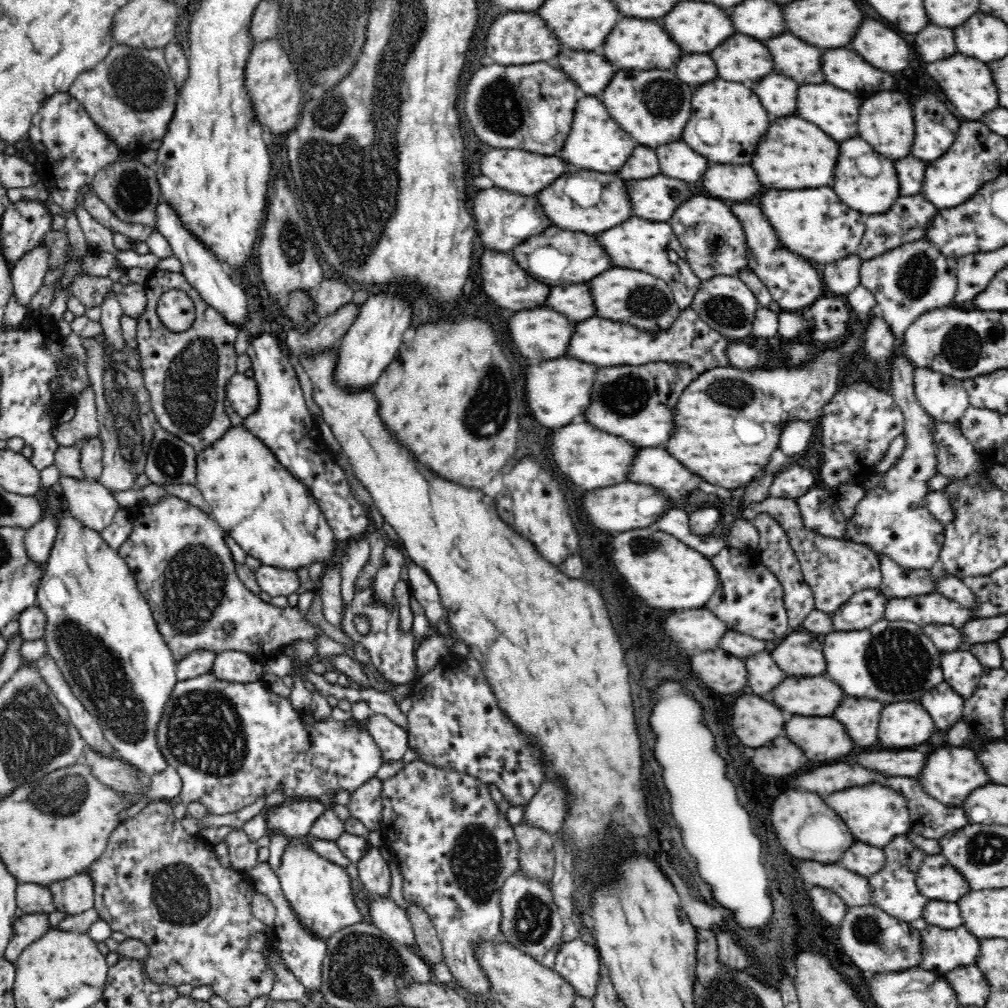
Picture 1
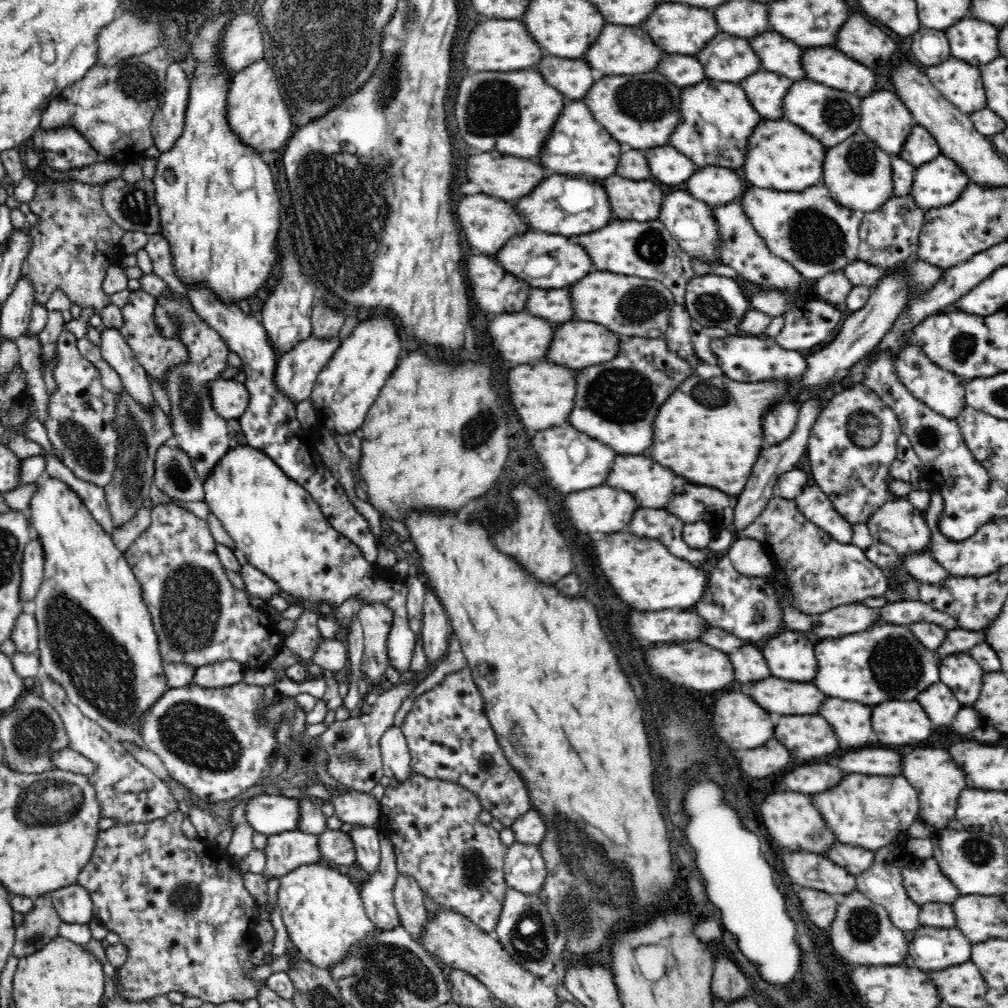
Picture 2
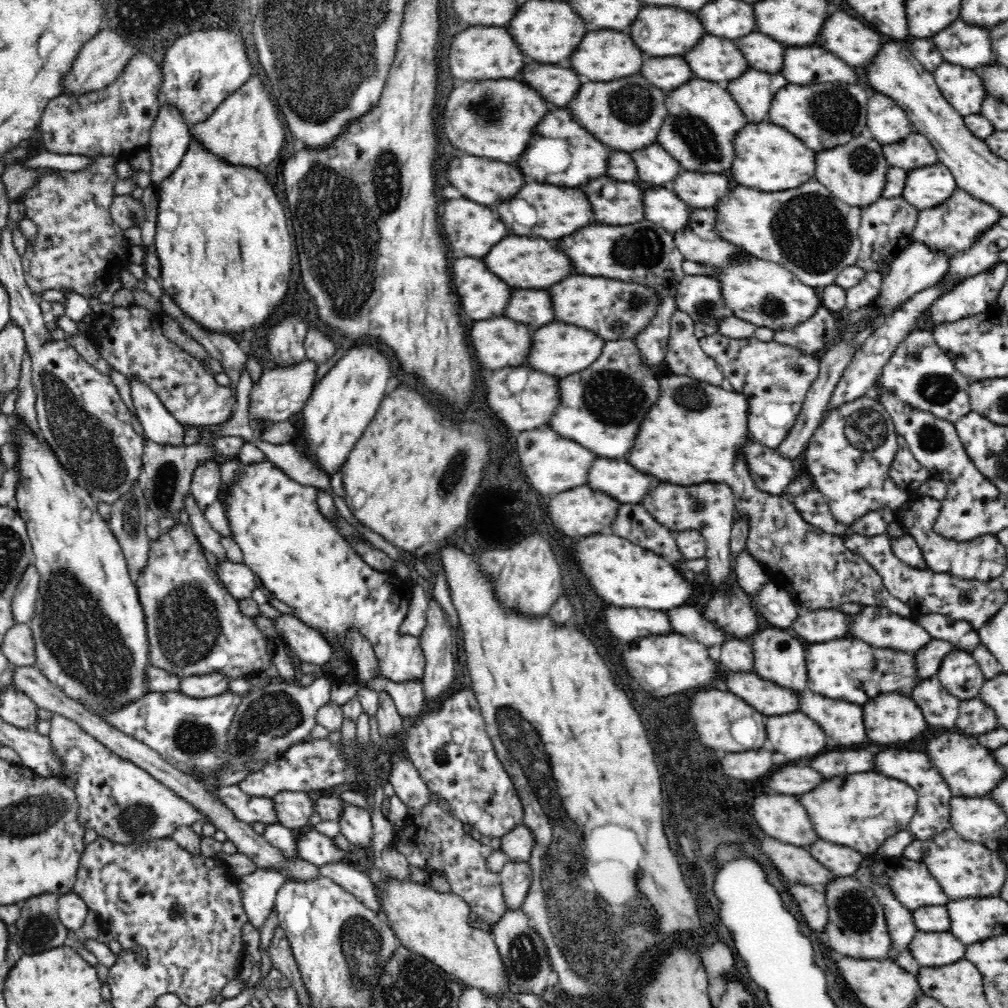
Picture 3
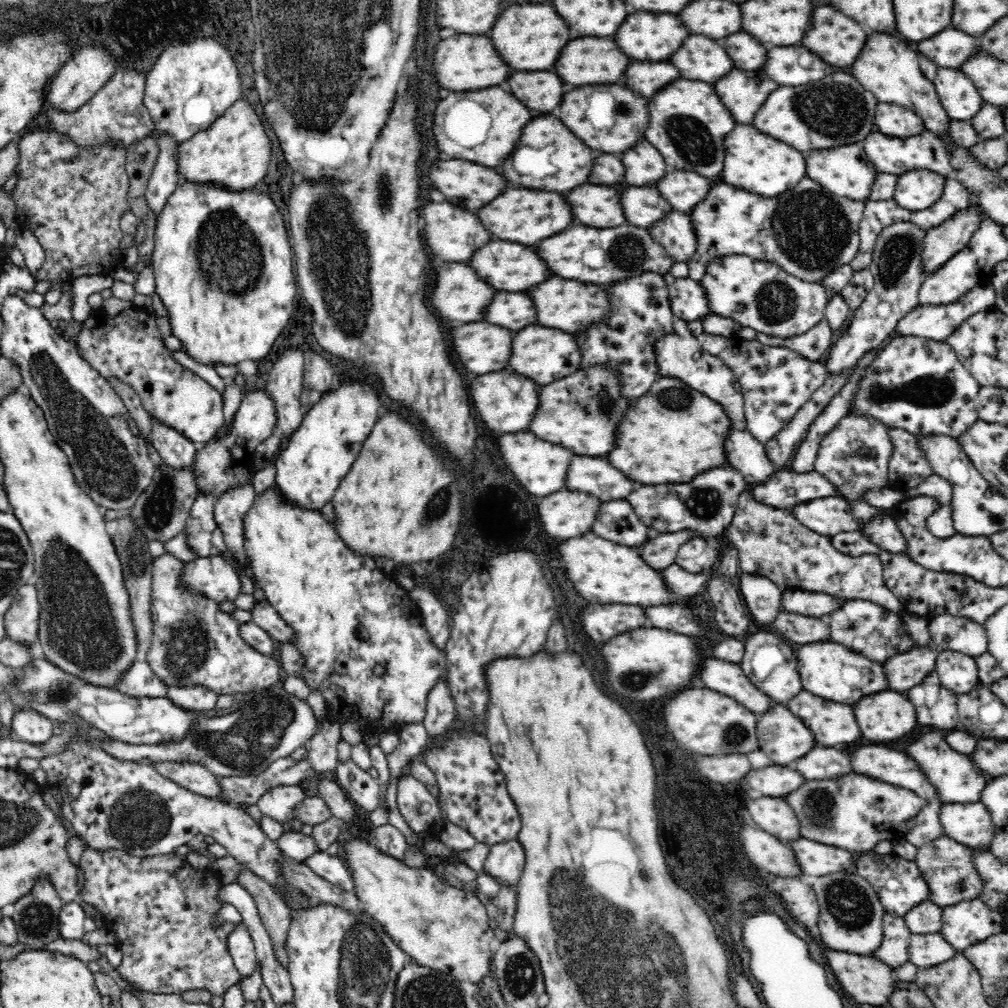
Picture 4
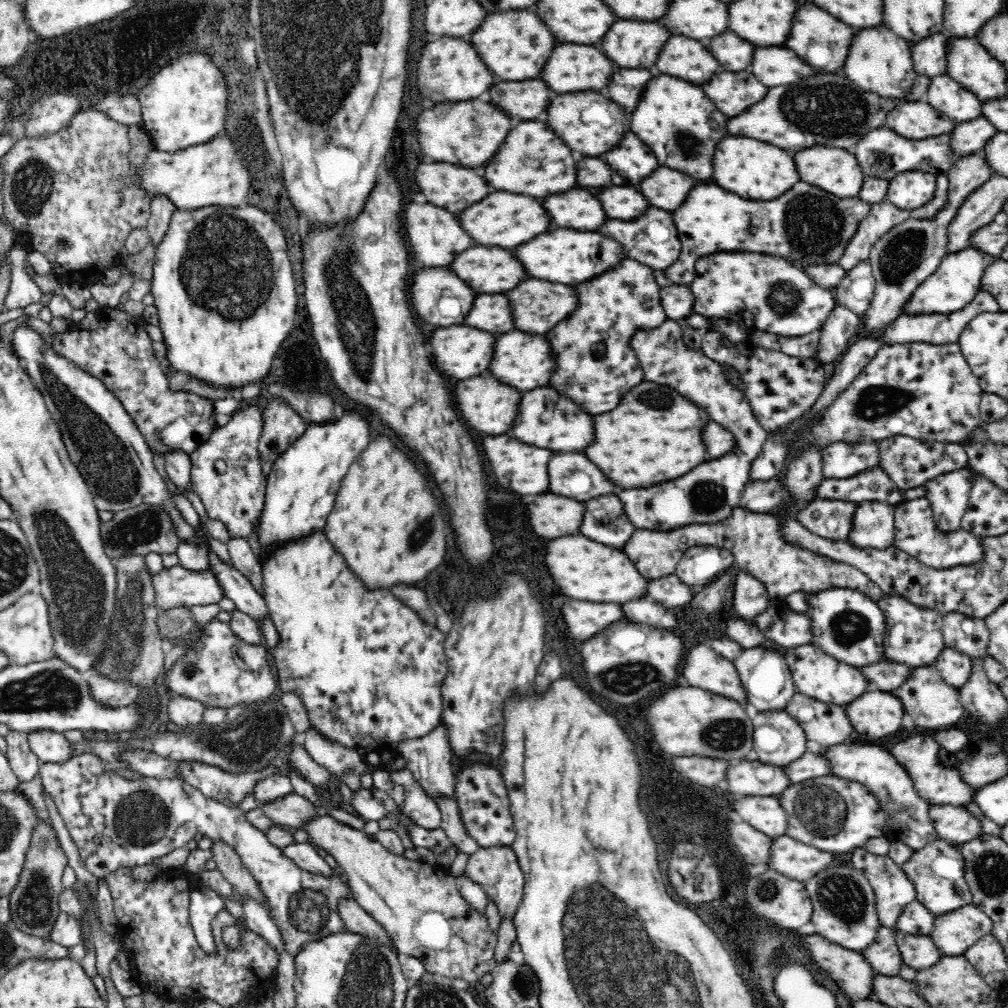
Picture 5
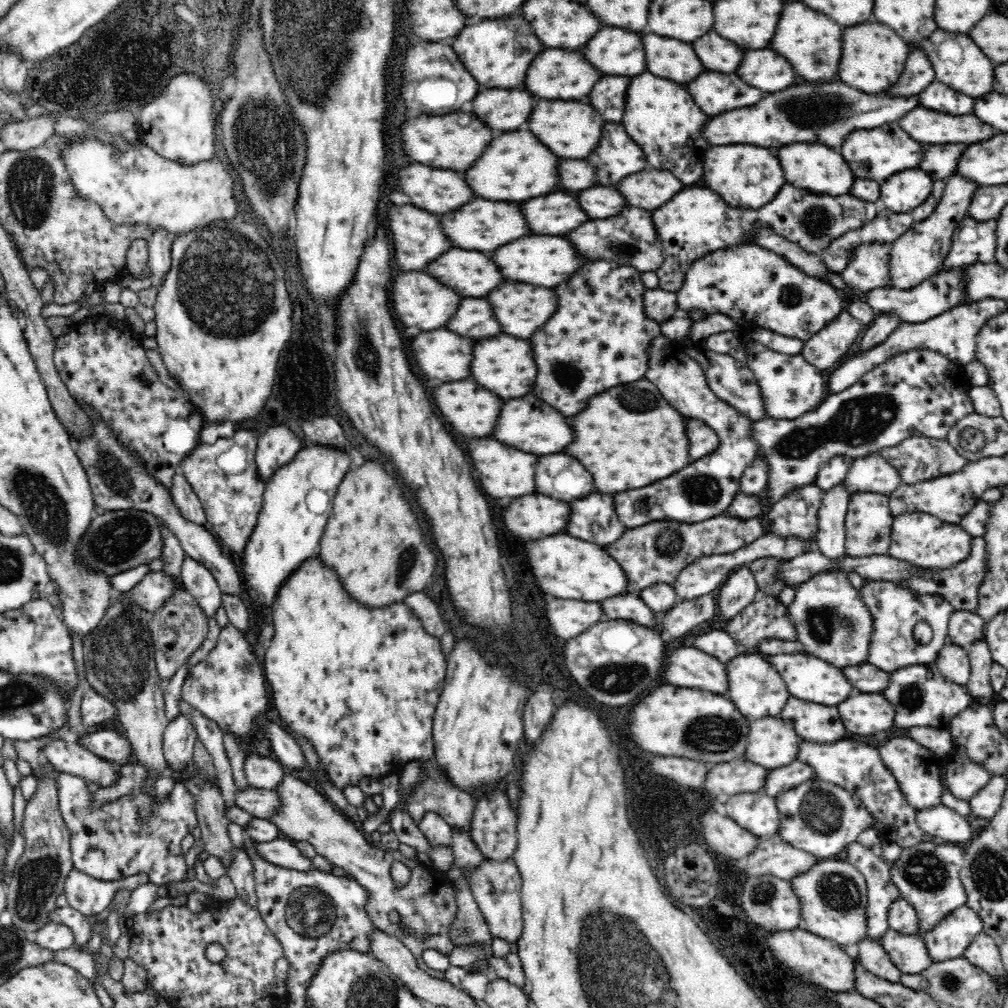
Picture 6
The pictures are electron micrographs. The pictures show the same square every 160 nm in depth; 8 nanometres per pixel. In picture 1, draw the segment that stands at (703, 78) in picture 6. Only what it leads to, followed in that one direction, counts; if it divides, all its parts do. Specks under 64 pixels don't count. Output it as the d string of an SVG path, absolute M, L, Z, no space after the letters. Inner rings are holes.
M768 74L764 80L758 80L752 86L752 92L760 98L768 114L774 116L788 116L796 110L796 90L798 84L792 78L780 74Z

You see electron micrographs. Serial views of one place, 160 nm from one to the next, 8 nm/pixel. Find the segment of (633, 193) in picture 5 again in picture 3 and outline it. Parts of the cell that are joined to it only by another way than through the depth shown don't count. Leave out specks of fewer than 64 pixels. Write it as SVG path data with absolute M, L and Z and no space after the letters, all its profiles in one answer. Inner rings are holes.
M652 188L644 192L644 202L642 202L644 220L664 228L669 233L688 227L688 216L692 210L692 207L666 188Z

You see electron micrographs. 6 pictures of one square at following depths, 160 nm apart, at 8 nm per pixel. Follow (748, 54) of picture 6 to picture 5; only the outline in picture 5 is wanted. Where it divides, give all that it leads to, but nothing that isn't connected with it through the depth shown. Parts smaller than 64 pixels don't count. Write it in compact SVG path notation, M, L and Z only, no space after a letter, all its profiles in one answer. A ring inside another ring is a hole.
M756 48L756 56L752 58L752 74L770 88L808 78L814 74L814 70L804 64L792 50Z

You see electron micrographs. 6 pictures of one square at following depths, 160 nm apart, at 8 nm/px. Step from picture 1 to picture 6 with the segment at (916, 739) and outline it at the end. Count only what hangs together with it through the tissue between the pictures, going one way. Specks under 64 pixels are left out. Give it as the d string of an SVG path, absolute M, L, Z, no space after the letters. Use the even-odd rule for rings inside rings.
M858 694L844 704L838 704L842 722L848 732L854 734L876 734L888 730L895 718L895 709L880 694Z

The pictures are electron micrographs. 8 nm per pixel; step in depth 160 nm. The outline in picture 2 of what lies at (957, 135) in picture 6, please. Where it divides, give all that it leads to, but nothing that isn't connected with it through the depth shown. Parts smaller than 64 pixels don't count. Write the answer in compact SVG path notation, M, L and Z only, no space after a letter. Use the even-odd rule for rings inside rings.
M874 92L862 100L860 128L888 155L898 155L912 131L912 114L896 94Z

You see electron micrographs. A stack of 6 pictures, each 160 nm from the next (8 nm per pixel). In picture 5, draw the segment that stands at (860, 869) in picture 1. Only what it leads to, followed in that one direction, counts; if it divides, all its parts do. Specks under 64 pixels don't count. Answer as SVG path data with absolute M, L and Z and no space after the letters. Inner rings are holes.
M788 836L772 837L769 868L788 878L804 881L822 872L834 856Z

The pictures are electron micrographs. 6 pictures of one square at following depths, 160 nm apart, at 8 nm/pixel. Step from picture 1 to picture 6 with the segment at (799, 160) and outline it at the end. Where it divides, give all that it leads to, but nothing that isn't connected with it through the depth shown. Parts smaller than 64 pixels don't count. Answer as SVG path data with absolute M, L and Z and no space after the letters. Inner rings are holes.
M728 144L708 148L704 156L704 184L734 208L759 209L768 204L786 182L782 166L770 150L752 144Z

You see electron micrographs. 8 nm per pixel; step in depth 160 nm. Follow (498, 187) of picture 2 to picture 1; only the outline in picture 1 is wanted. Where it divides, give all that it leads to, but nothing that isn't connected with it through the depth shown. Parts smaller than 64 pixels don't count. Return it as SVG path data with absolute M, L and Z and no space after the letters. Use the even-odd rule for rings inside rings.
M490 150L488 154L482 156L480 170L482 170L480 174L488 176L494 182L494 186L500 186L504 190L528 196L528 194L544 190L552 180L562 176L564 170L571 170L571 168L568 168L568 164L564 164L564 161L557 155L538 155L524 152L524 150Z

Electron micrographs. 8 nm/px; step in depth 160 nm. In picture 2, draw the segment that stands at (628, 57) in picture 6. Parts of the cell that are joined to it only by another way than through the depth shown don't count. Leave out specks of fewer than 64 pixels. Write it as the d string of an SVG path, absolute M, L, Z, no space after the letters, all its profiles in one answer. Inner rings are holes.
M660 4L652 16L644 22L644 30L648 36L660 46L664 52L676 52L676 54L694 54L700 52L716 34L718 26L714 16L704 8L692 8L686 4Z

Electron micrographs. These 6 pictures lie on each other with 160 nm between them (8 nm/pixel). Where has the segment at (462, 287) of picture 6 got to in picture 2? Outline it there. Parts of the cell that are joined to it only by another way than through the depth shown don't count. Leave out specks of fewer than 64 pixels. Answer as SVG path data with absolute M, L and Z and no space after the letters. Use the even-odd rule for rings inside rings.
M528 232L508 240L508 244L504 244L504 248L496 254L496 260L506 272L522 278L532 288L564 288L578 282L592 270L590 256L578 244L572 244L566 236L552 236L546 232ZM544 264L548 264L546 274L542 274Z

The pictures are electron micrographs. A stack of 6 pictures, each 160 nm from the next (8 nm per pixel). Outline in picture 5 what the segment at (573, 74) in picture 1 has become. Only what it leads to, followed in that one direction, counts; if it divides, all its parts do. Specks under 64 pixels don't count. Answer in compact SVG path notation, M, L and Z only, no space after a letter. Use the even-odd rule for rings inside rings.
M526 80L526 82L504 82L492 88L490 100L504 108L510 118L534 120L548 106L550 88L542 80Z

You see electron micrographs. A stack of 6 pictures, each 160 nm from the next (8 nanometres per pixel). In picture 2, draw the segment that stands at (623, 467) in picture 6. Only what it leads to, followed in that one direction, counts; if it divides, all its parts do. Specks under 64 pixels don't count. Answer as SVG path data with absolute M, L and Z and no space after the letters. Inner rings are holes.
M693 374L683 380L682 384L660 406L654 420L654 442L650 448L652 460L664 464L676 476L688 478L692 484L706 484L720 489L731 497L737 497L744 490L744 482L750 476L750 468L756 464L756 458L762 450L762 414L786 394L784 381L734 381L724 375L701 379ZM772 496L772 499L768 500L768 504L764 506L764 510L760 512L760 516L758 519L753 520L752 524L749 524L742 532L742 536L752 538L758 543L762 544L762 548L764 552L769 555L769 560L771 564L775 568L782 568L784 571L784 577L786 578L786 591L792 596L792 605L798 611L803 612L804 614L816 614L822 612L828 612L828 610L832 610L832 608L840 607L842 604L852 604L859 603L866 598L885 598L888 597L888 592L890 592L889 582L883 576L883 571L879 568L878 565L873 564L868 557L864 554L864 549L858 547L853 544L842 544L840 541L836 540L831 534L828 534L825 530L822 530L820 527L817 527L814 523L810 522L800 511L798 511L798 507L796 507L796 499L788 500L784 498L780 498L780 496Z

